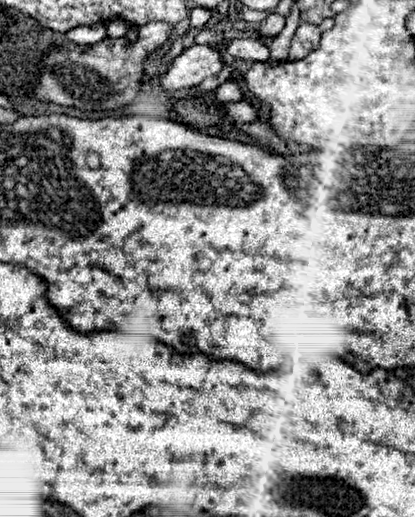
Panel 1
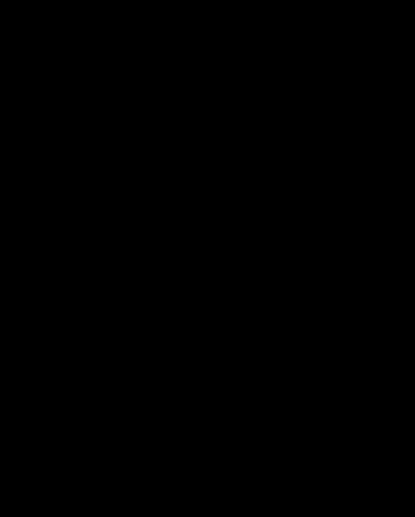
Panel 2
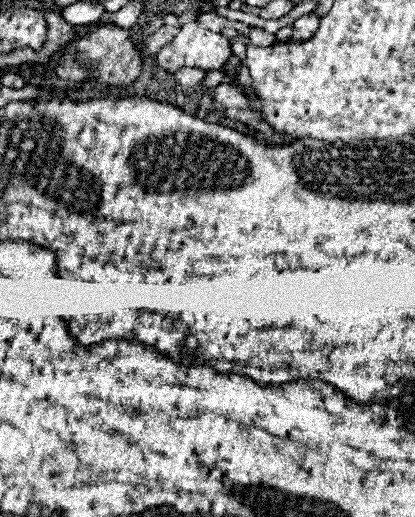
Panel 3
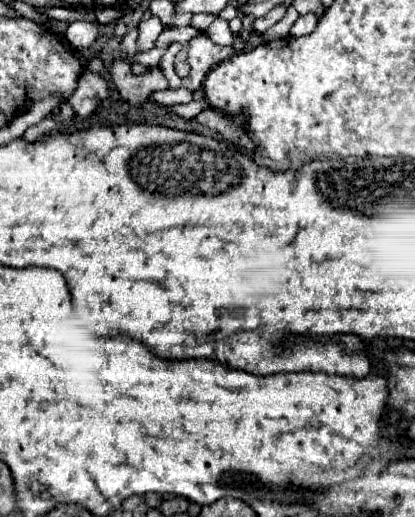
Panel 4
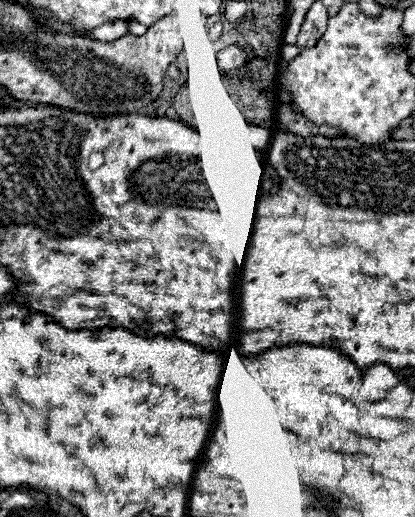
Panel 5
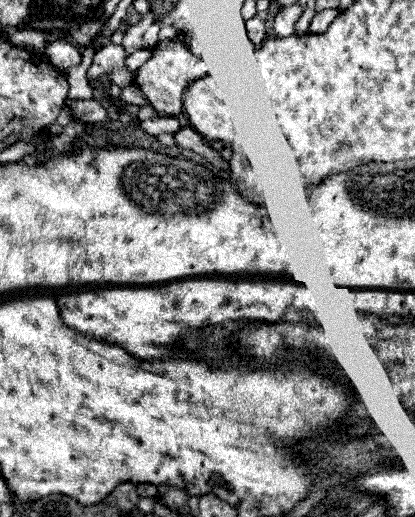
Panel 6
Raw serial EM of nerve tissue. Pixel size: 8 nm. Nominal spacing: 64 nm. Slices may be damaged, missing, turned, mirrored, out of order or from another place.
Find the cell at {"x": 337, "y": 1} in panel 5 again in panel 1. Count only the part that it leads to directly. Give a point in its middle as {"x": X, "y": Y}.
{"x": 316, "y": 16}

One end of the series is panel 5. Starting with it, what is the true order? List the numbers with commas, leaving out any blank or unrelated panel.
5, 1, 3, 4, 6

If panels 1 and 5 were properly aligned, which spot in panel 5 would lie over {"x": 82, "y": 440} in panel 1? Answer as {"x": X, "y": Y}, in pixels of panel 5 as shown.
{"x": 86, "y": 442}

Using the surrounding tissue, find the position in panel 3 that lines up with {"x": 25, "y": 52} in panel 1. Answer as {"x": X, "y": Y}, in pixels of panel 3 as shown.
{"x": 27, "y": 32}

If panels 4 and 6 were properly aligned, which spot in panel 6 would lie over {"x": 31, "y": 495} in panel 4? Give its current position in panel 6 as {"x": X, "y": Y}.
{"x": 14, "y": 492}

